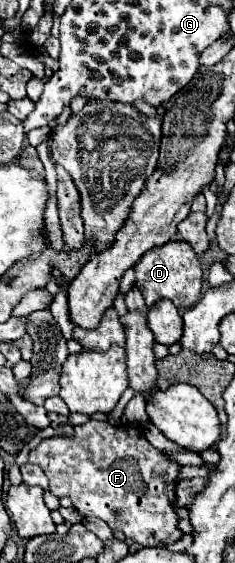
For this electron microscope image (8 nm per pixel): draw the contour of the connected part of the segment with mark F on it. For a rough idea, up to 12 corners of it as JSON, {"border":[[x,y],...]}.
{"border":[[86,421],[30,451],[56,497],[144,547],[182,537],[180,465]]}

